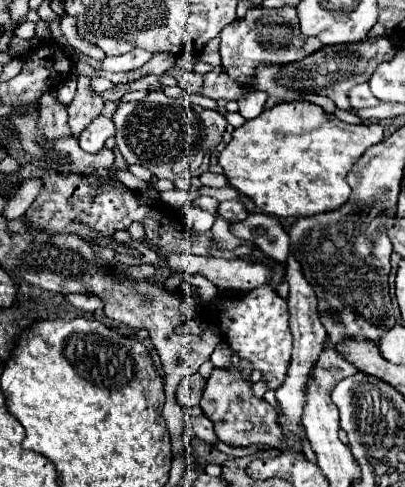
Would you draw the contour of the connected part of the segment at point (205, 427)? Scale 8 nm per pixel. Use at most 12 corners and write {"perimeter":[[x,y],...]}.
{"perimeter":[[187,416],[187,428],[207,444],[217,440],[205,416]]}

